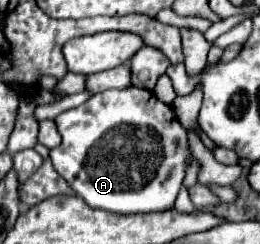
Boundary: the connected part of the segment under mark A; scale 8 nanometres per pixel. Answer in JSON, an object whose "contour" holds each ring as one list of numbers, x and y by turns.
{"contour":[[126,87,98,93,86,103,60,113,60,117,56,117,56,127,62,135,62,143,50,149,52,165,92,209,124,215,174,209,174,201,192,161,192,151,188,131,176,119,174,109,162,103,152,91]]}

